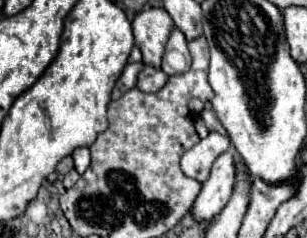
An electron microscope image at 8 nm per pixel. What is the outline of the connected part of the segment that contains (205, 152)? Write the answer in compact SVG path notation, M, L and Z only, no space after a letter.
M209 132L207 138L199 140L193 148L189 148L181 156L181 170L187 176L195 178L197 182L205 182L209 178L211 164L215 162L215 158L229 148L231 148L229 138L225 138L217 132Z

